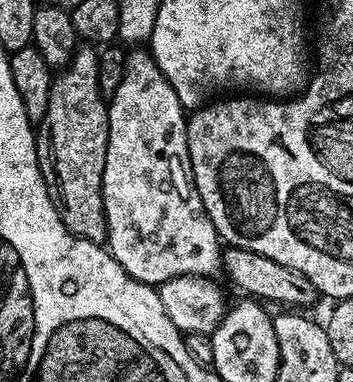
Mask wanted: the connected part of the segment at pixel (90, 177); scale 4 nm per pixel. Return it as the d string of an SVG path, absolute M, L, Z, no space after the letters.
M80 46L72 56L72 61L53 79L46 114L38 121L36 153L40 159L40 169L42 178L46 182L46 190L54 206L60 209L62 222L75 236L97 242L108 239L106 214L102 202L102 174L106 166L107 145L108 106L106 97L100 93L98 86L98 52L95 47Z

